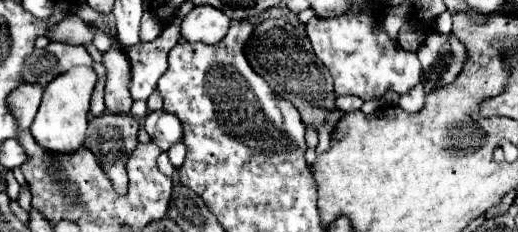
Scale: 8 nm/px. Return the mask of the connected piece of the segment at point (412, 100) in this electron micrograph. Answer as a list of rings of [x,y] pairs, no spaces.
[[[423,84],[415,86],[413,90],[409,90],[407,94],[401,96],[399,100],[399,106],[405,110],[405,112],[419,112],[425,104],[425,90],[423,90]]]

